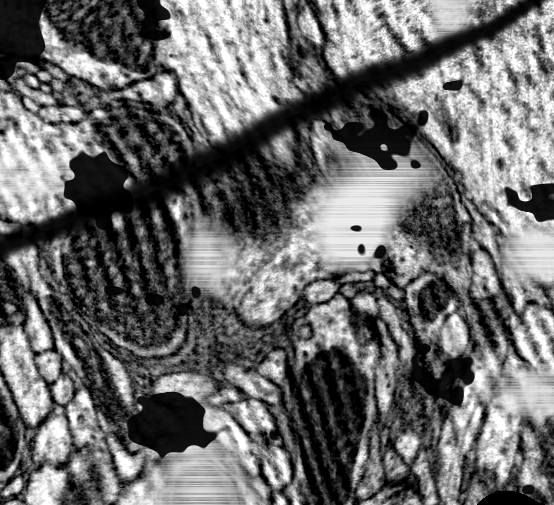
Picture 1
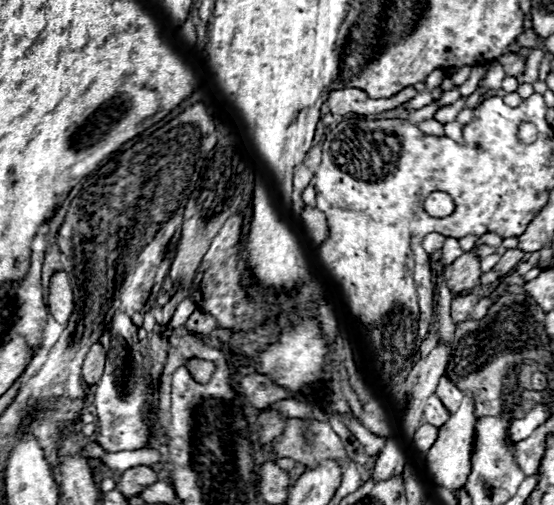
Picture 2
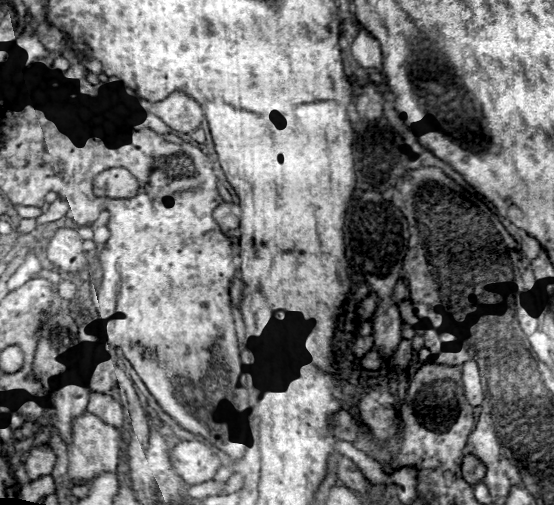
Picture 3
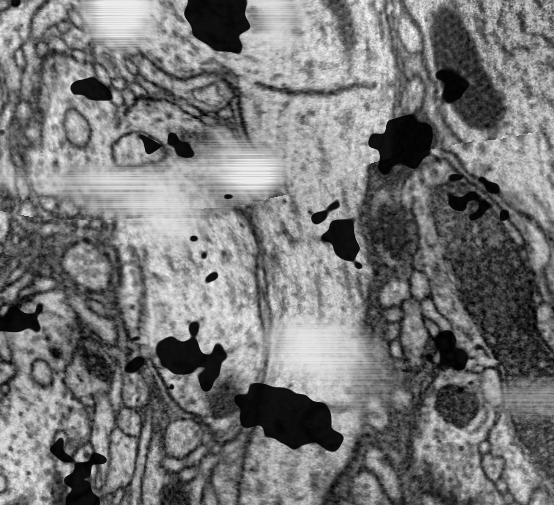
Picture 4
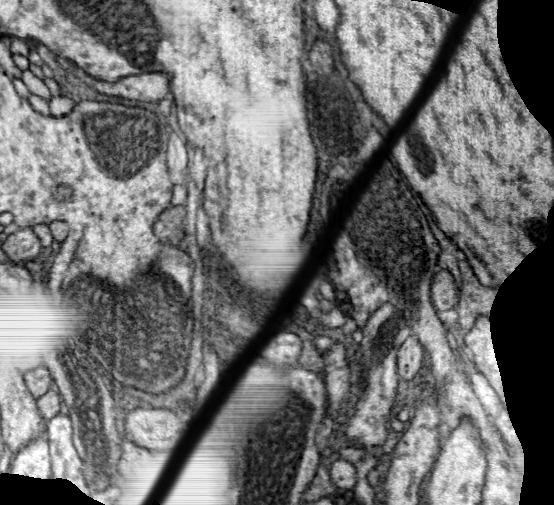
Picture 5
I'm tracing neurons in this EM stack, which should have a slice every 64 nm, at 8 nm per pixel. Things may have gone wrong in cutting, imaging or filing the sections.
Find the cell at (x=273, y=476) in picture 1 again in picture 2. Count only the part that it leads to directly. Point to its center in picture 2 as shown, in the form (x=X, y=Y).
(x=274, y=481)

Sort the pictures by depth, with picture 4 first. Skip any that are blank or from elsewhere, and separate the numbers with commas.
4, 3, 2, 5, 1

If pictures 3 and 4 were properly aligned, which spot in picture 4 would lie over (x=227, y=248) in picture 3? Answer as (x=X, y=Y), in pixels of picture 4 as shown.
(x=244, y=234)

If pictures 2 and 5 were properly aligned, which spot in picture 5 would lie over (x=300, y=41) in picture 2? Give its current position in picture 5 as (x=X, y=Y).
(x=203, y=26)

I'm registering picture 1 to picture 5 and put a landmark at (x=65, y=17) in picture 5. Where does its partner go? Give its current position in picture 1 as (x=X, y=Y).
(x=67, y=30)

